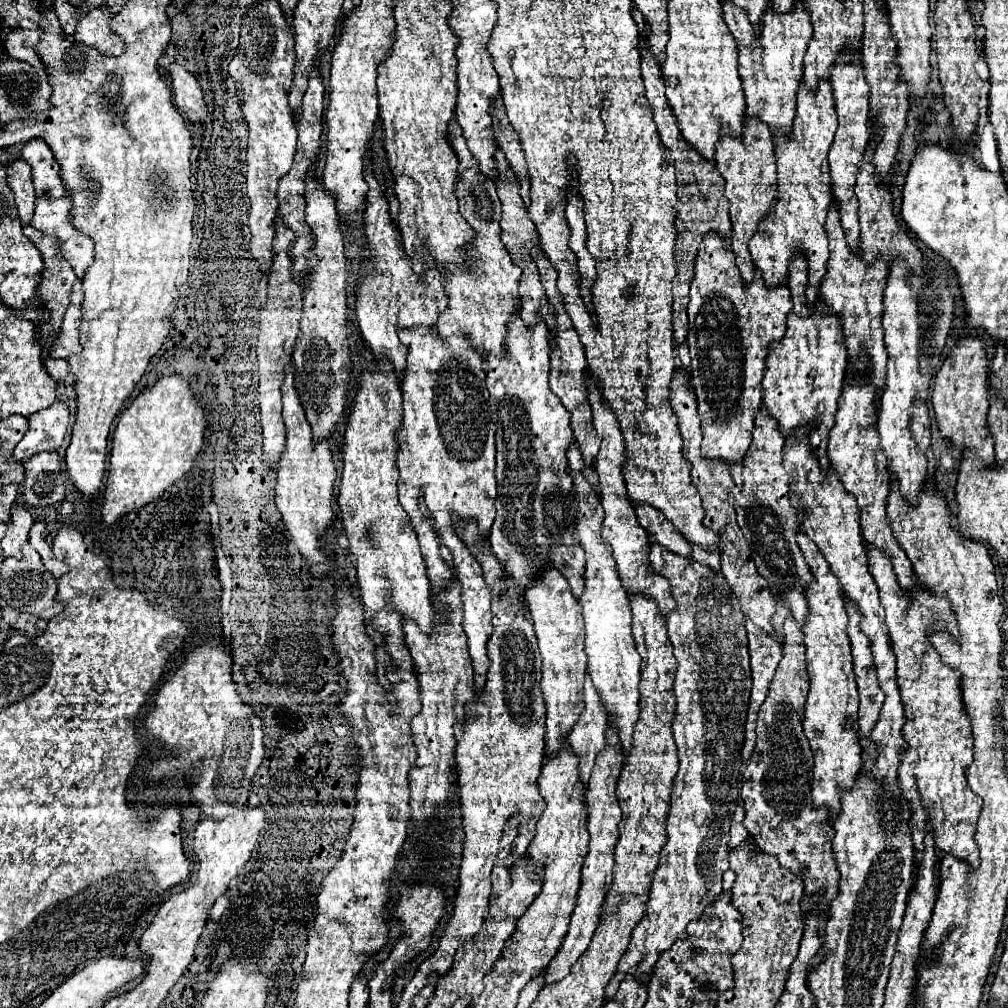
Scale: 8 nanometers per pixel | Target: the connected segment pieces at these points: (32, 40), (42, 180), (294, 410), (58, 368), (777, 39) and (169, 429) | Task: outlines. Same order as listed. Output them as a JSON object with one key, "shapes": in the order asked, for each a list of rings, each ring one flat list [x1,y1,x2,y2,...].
{"shapes":[[[13,29,5,41,5,49,13,59,21,59,33,65,33,69,45,69,41,59,35,53,37,39,41,37,41,31,25,31,25,29]],[[33,139,23,147,23,159,31,165,31,177,35,185,35,195,45,199,67,197,67,191,59,177,59,163,55,161,51,149,41,139]],[[295,365,285,367,285,383,281,387,283,393,283,421,287,429,287,439,285,439,285,449,279,459,279,469,277,469,277,485,275,485,275,503,283,515,283,523,287,531,291,533,295,545,299,547,301,555,305,557,305,563,309,565,311,573,319,579,321,575,327,575,333,569,333,561,319,551,317,545,317,533,325,531,331,525,333,509,331,509,331,499,333,499,333,483,335,483,335,463,331,459,331,449,329,441,313,441,311,425,307,423,305,411,301,409,301,401,297,397,295,389]],[[51,357,47,359,47,367,49,367,49,375,55,381,63,381,69,375,69,363,67,361,53,361]],[[731,1,721,3,723,19,739,47,739,75,747,99,745,115,761,117,771,131,781,129,783,133,789,133,795,117,795,99,803,73,803,57,813,33,805,5,799,1,793,13,773,13,773,9,767,9,765,17,761,17,761,33,757,33,743,9,737,9,737,5]],[[181,375,145,389,119,417,113,433,111,465,101,507,103,525,113,525,127,513,141,511,179,477,183,477,203,447,205,411]]]}

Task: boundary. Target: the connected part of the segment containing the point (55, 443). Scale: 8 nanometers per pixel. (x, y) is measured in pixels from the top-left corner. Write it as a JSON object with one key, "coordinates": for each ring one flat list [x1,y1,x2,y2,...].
{"coordinates":[[55,401,41,413,33,413,33,417,29,417,29,431,15,447,13,453,15,459,23,463,35,453,57,451,63,443,67,423,69,423,69,411,67,405,61,401]]}

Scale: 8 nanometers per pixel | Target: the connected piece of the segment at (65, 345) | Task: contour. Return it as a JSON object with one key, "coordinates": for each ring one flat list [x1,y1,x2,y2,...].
{"coordinates":[[69,305,63,317,61,331,55,339,51,357,53,359,67,359,69,355,81,353,81,343,79,343,79,323,81,323,81,305]]}

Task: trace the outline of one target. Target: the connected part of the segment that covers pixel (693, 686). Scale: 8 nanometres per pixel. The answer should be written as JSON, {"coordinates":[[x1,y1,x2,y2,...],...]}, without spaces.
{"coordinates":[[651,541,651,565,653,569,663,575,665,579,669,579,671,583,671,595,677,603,677,607,669,613,667,617,667,631,669,631,669,639,673,643,673,653,675,653,675,659,679,663,679,669,677,669,677,675,675,675,675,695,677,695,677,711,675,711,675,719,673,719,673,739,677,743,677,751,679,751,679,773,673,781,673,791,671,791,671,813,667,817,667,833,669,833,669,839,667,839,667,845,663,847,661,851,661,861,659,861,659,867,655,871,655,877,653,877,653,885,651,885,651,893,649,893,649,903,647,903,647,911,645,911,645,919,641,921,641,925,637,925,637,929,633,931,633,937,631,937,631,945,629,949,625,951,625,955,621,957,619,965,617,965,617,973,613,975,613,979,609,981,607,989,605,989,605,1001,613,999,617,989,619,989,619,983,621,981,629,981,629,979,637,979,637,981,643,981,647,983,653,975,653,969,655,969,655,963,659,959,661,953,665,953,665,949,669,949,677,939,685,939,687,937,687,925,689,921,695,921,699,919,705,909,721,895,721,877,723,873,729,869,729,821,733,817,733,809,737,807,737,801,739,801,739,789,741,789,741,745,743,745,743,733,745,733,745,717,747,717,747,705,749,705,749,695,751,695,751,669,749,669,749,651,747,651,747,631,745,631,745,617,741,613,741,607,739,607,739,601,737,597,733,597,733,591,729,587,729,583,725,581,723,573,721,571,713,571,711,567,703,565,703,563,697,563,697,561,685,561,685,557,677,557,673,553,669,553,669,549,661,549,657,545,657,541]]}

